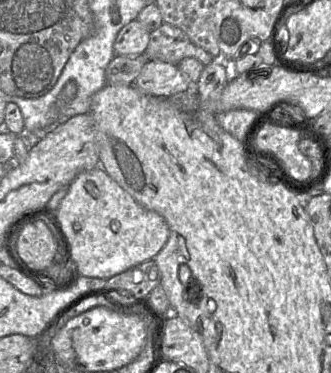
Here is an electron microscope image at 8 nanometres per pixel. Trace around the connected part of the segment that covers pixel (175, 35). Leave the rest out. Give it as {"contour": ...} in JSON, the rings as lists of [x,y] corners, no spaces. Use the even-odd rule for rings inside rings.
{"contour":[[[165,23],[150,32],[149,43],[144,54],[148,60],[174,65],[178,65],[184,58],[195,58],[204,66],[214,60],[208,52],[191,42],[181,29]]]}

